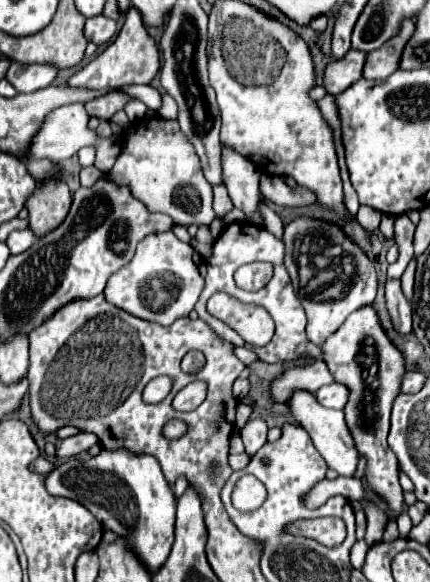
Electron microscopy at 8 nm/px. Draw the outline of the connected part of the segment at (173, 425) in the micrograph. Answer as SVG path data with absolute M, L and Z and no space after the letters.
M170 420L164 426L164 434L168 436L168 440L178 440L184 436L184 432L186 432L186 424L182 420Z

